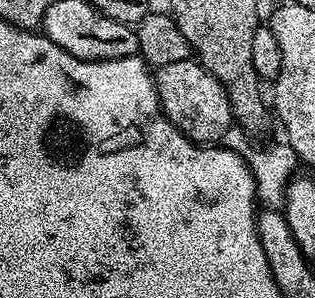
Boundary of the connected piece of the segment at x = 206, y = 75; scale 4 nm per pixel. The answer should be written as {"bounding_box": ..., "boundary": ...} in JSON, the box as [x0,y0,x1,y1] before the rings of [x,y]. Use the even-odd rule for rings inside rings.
{"bounding_box":[154,58,233,146],"boundary":[[[192,58],[185,62],[169,62],[169,66],[161,66],[154,73],[155,85],[159,94],[159,106],[167,120],[179,132],[186,134],[190,140],[204,146],[214,145],[222,141],[224,134],[233,126],[229,94],[215,75],[198,60]]]}

